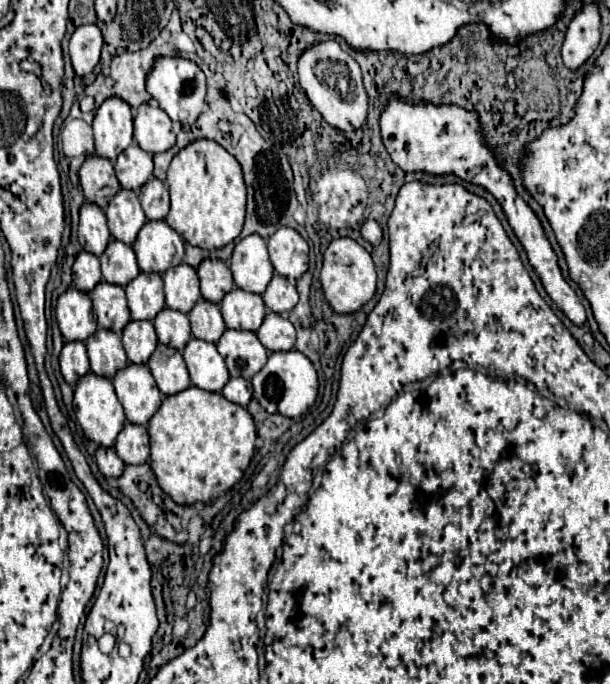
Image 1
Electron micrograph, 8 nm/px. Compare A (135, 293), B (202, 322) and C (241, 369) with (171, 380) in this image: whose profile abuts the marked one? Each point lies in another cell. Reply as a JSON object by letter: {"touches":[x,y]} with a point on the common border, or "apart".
{"A":"apart","B":"apart","C":"apart"}

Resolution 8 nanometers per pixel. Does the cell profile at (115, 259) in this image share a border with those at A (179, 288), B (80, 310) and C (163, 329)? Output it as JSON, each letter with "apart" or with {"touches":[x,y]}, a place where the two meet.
{"A":"apart","B":"apart","C":"apart"}

